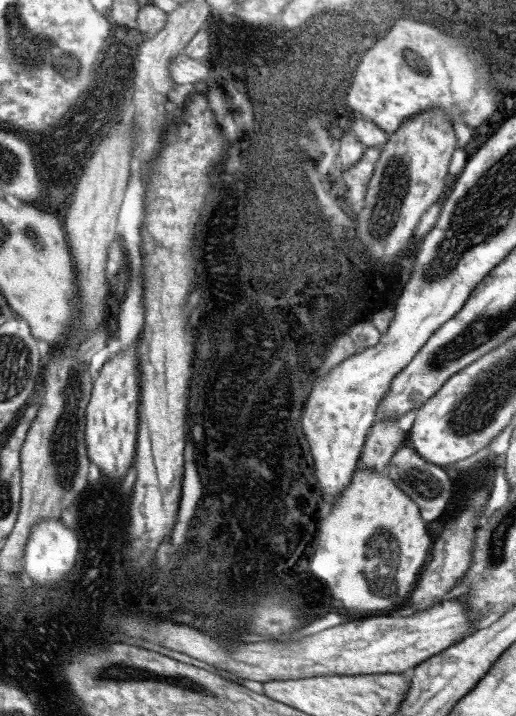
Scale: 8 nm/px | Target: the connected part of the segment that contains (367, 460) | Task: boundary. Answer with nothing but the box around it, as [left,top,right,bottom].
[360,418,406,472]

